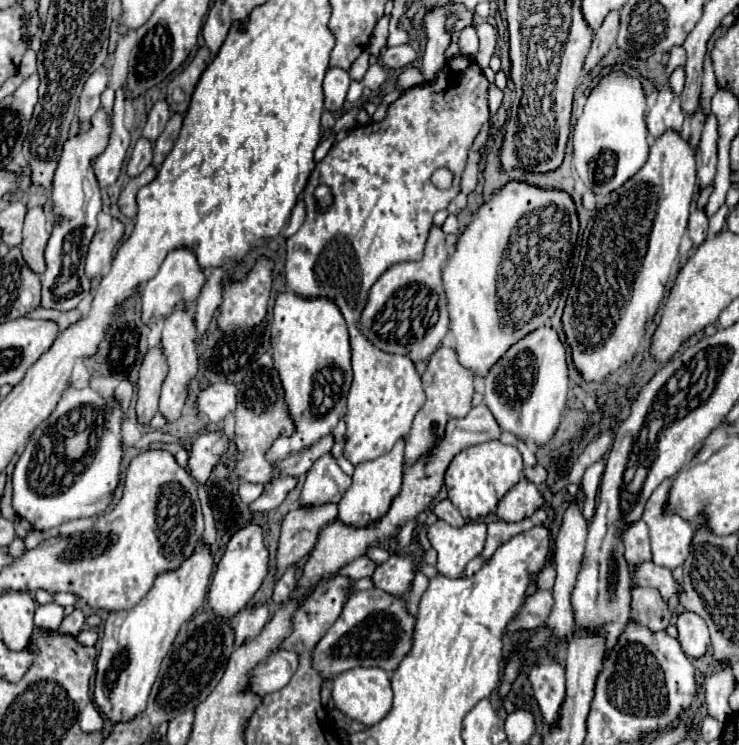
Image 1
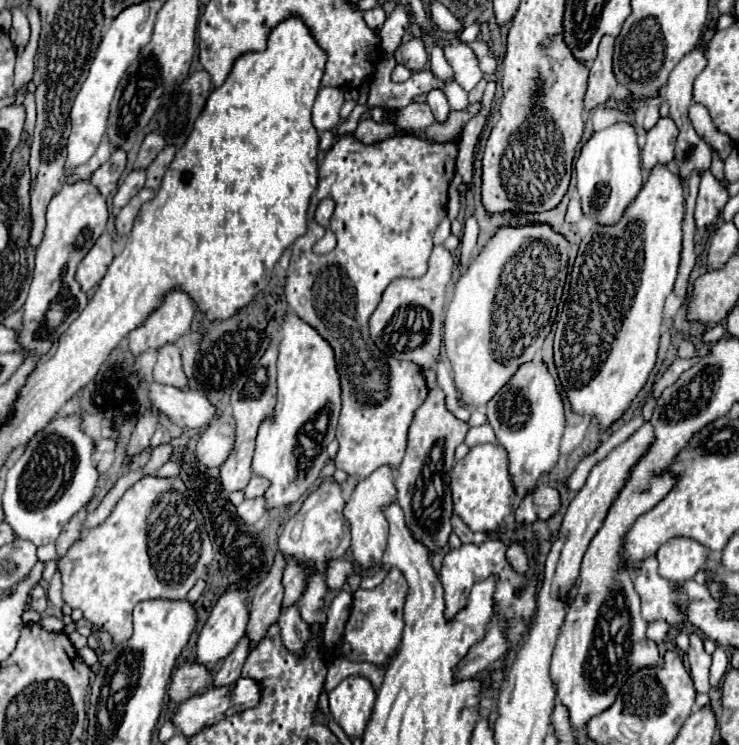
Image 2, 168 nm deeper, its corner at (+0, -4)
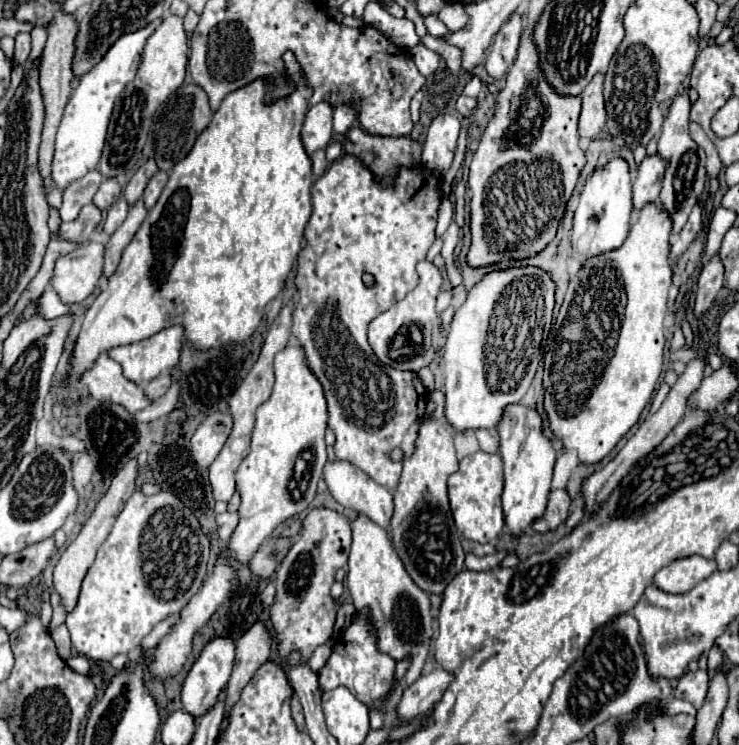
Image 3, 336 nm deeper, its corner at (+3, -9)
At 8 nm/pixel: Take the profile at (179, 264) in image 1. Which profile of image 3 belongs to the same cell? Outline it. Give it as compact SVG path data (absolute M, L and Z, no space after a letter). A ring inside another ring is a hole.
M171 326L155 336L127 344L127 346L117 346L109 350L109 358L121 364L125 378L137 384L151 382L163 372L169 372L181 352L181 338L183 338L183 328L181 326Z

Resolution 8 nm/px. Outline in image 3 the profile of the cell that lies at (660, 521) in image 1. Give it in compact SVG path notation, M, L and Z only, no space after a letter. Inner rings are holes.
M689 556L683 560L675 560L667 568L659 570L653 578L653 584L667 594L685 594L693 590L693 586L709 578L715 570L717 570L715 560Z

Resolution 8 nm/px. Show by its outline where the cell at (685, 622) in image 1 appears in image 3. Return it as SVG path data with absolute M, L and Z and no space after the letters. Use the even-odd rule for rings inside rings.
M705 670L685 672L677 680L677 688L675 688L673 696L681 698L681 700L689 700L699 710L703 706L703 702L705 702L707 686L709 686L709 676L707 676Z

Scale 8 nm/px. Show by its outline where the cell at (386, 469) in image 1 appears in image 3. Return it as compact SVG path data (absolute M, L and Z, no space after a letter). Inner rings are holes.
M359 516L353 526L353 546L349 554L347 588L355 610L361 614L367 610L369 624L377 638L377 650L389 654L395 662L409 658L409 670L405 672L405 684L413 684L423 670L425 658L433 648L433 616L429 594L423 592L407 574L403 562L397 558L389 534L373 520Z

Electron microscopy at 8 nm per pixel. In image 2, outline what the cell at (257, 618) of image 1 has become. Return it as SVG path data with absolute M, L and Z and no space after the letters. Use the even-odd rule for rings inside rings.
M244 637L244 639L240 639L240 645L236 645L236 649L222 661L220 669L214 675L214 687L236 681L240 677L240 669L244 667L244 661L246 661L248 653L250 653L248 637Z

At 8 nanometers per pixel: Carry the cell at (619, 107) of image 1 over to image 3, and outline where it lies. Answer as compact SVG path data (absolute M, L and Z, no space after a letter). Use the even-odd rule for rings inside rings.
M615 156L605 168L591 174L587 180L581 202L573 218L573 258L579 266L585 264L587 258L593 258L597 254L605 254L605 250L617 250L629 234L629 222L631 222L631 174L629 166L623 158Z

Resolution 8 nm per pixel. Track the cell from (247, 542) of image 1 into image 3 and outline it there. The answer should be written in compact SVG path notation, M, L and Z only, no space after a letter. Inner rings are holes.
M213 638L203 648L199 660L193 664L191 672L187 674L181 688L181 704L183 704L183 710L193 714L195 720L199 720L201 714L207 714L207 710L215 706L221 690L227 686L231 670L233 670L233 656L235 656L235 644L231 638Z

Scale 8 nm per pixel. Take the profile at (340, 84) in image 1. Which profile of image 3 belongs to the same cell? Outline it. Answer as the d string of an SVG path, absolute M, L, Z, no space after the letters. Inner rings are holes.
M319 102L311 106L305 114L301 140L305 152L311 156L315 150L327 148L333 136L333 108L327 102Z

